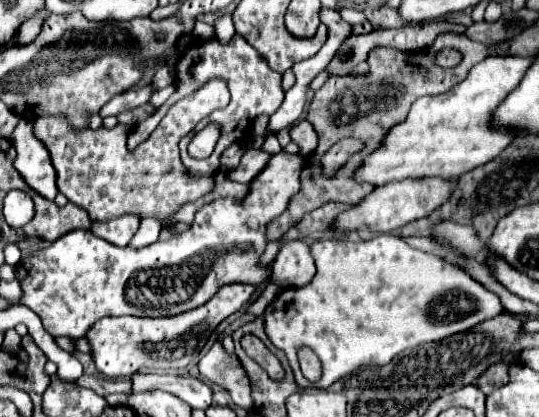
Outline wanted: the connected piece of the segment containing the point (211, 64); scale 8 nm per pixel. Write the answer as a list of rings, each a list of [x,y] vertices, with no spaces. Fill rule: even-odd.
[[[235,35],[227,45],[221,45],[217,43],[215,39],[211,41],[193,41],[183,53],[181,53],[181,59],[175,67],[175,85],[177,85],[177,93],[173,93],[173,97],[169,97],[149,119],[141,121],[139,125],[133,127],[133,131],[129,133],[127,137],[127,147],[135,149],[141,141],[145,141],[153,129],[157,127],[157,123],[165,117],[165,111],[179,99],[183,99],[185,95],[191,95],[193,91],[197,91],[199,87],[203,87],[203,83],[211,81],[213,77],[217,79],[223,79],[227,83],[227,87],[231,89],[231,101],[225,109],[217,109],[213,111],[208,117],[201,120],[193,131],[188,135],[185,135],[183,139],[179,141],[179,149],[181,149],[181,161],[185,163],[185,167],[189,167],[189,171],[193,175],[205,175],[205,173],[217,173],[219,171],[219,155],[223,153],[223,149],[237,141],[237,139],[245,139],[251,131],[251,121],[259,115],[273,115],[277,111],[277,107],[281,105],[283,101],[283,91],[281,91],[281,75],[271,71],[267,67],[267,63],[263,63],[263,59],[259,59],[259,53],[241,37],[241,35]],[[239,121],[241,121],[241,133],[239,133]],[[210,122],[217,122],[222,126],[221,135],[219,137],[219,145],[215,147],[215,153],[209,157],[209,159],[203,159],[203,161],[197,161],[193,157],[189,157],[187,153],[187,145],[192,140],[194,135],[204,128]]]

